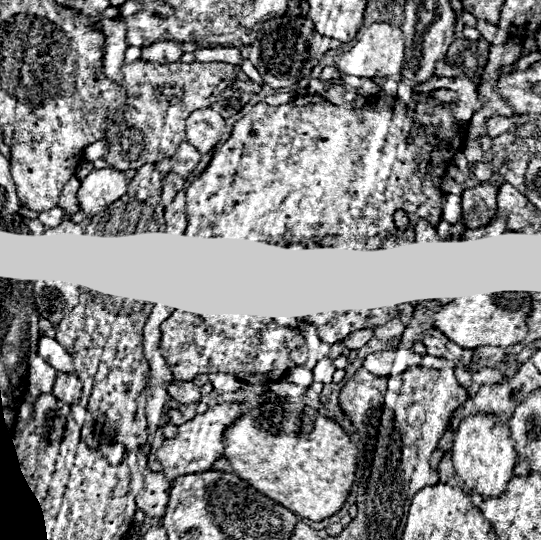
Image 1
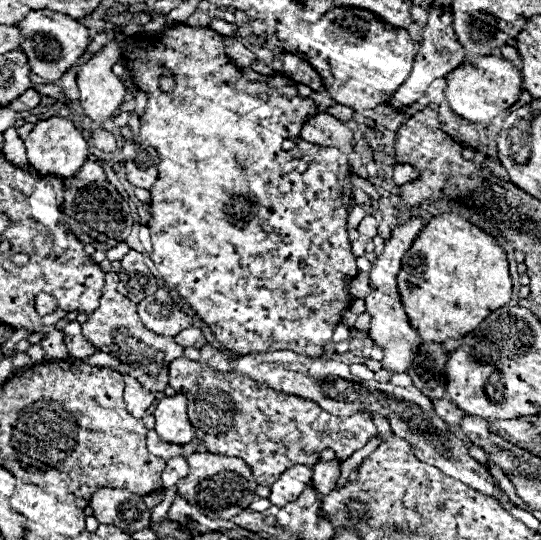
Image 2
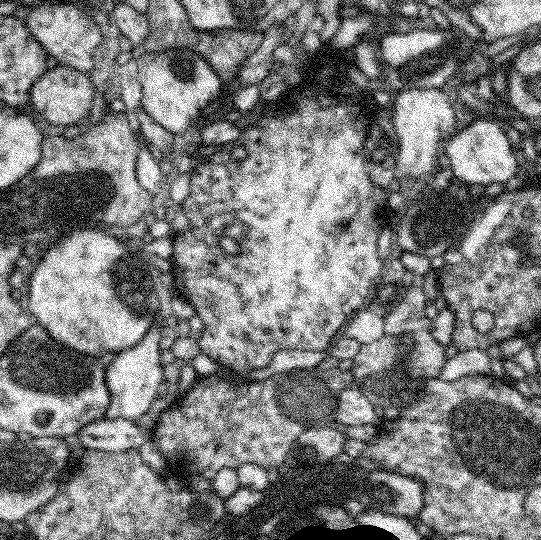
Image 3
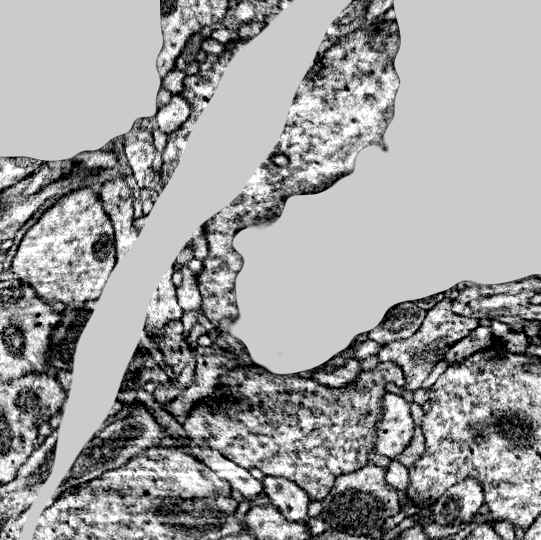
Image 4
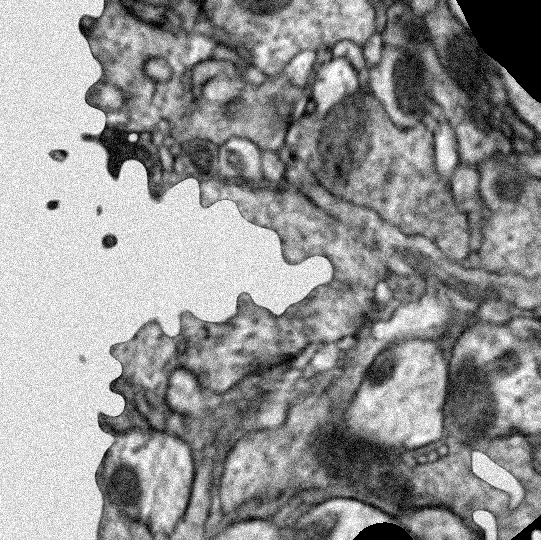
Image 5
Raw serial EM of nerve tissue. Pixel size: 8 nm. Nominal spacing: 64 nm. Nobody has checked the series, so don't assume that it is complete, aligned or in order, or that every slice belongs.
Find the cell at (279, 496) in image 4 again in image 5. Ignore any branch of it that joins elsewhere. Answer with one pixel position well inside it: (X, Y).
(447, 158)

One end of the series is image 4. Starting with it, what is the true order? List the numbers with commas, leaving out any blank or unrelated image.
4, 2, 5, 1, 3

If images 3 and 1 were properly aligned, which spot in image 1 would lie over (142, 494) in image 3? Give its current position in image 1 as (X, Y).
(87, 481)

